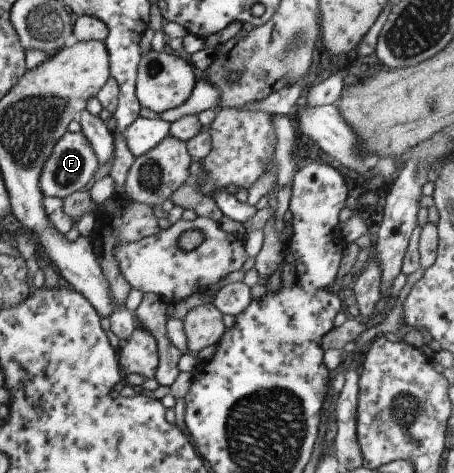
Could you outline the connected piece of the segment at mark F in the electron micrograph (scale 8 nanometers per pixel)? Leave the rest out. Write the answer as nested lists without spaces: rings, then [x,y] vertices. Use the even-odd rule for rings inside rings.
[[[66,131],[54,144],[50,156],[48,156],[38,178],[38,188],[42,192],[42,198],[61,198],[76,191],[88,188],[92,182],[92,176],[98,166],[96,154],[90,148],[90,142],[82,132]]]

